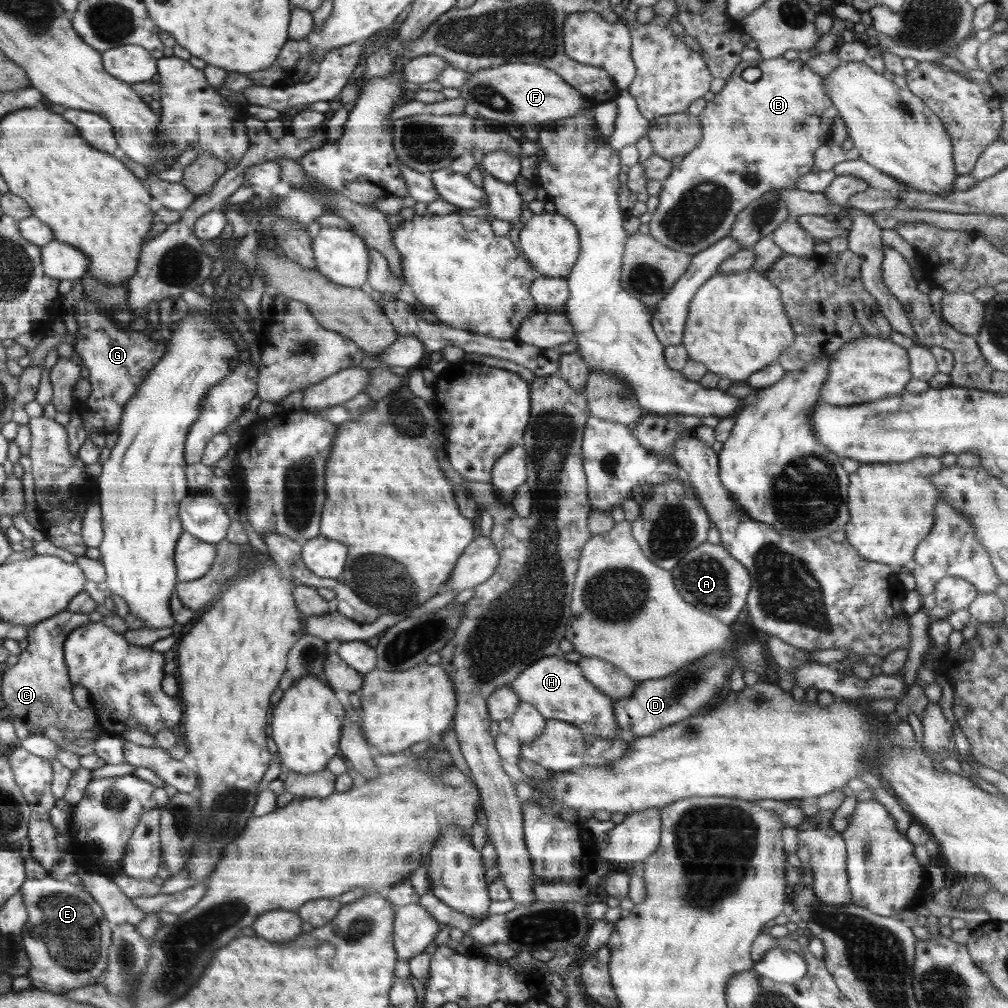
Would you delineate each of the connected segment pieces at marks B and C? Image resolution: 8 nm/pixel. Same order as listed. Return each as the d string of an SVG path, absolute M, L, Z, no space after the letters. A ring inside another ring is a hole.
M783 56L770 58L770 60L741 59L740 64L734 68L732 77L726 81L726 85L714 96L714 100L710 100L706 103L705 108L698 116L702 127L702 140L684 156L678 166L670 172L670 176L665 178L662 192L658 194L659 204L649 222L649 234L658 242L664 244L664 246L672 248L672 250L694 256L706 250L709 246L716 244L716 242L722 240L722 238L729 236L730 229L733 228L737 214L741 210L744 210L753 200L760 198L765 192L768 192L768 190L798 188L798 186L796 186L796 181L812 170L812 166L815 164L814 153L816 149L830 140L832 123L834 123L834 118L839 115L838 110L832 106L830 98L824 94L822 84L823 78L815 74L807 63L803 63L800 59L788 60ZM746 68L760 68L760 70L762 70L762 76L760 76L760 79L756 80L756 82L746 82L746 80L742 78L742 72L744 72Z
M67 608L62 612L46 618L36 624L28 624L26 631L28 631L28 646L25 650L18 655L18 662L10 668L6 668L1 672L2 685L1 685L1 700L2 704L2 719L9 720L9 717L20 718L26 724L30 734L32 728L36 728L45 734L46 727L51 726L52 730L73 730L74 734L80 735L82 730L94 728L97 724L97 714L94 712L93 707L82 709L74 702L72 702L72 690L70 690L70 680L68 680L68 672L64 666L65 657L65 642L66 638L73 632L74 629L82 624L88 623L89 615L84 613L75 613Z

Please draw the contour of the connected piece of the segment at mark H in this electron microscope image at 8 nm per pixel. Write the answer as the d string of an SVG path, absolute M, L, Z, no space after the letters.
M558 655L544 657L534 662L508 685L520 701L530 703L545 719L570 722L584 733L604 739L616 738L621 729L614 718L613 699L590 684L577 663L567 661Z

